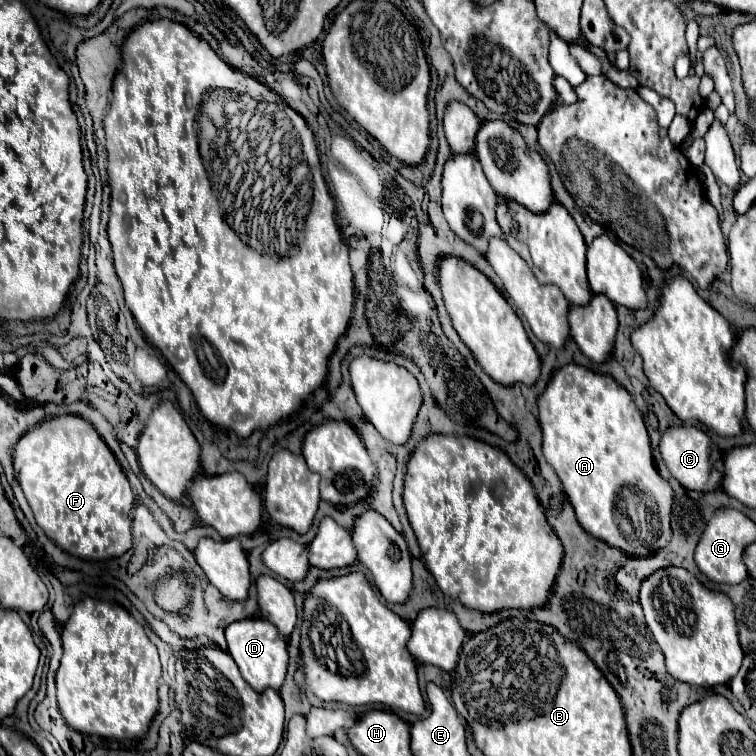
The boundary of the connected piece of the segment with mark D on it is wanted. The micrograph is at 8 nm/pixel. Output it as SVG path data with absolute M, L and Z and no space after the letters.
M248 618L232 622L226 628L226 640L228 640L228 652L236 660L242 678L256 690L262 692L264 688L280 690L286 668L288 668L288 650L286 650L286 638L276 632L276 628L264 620L264 618Z

